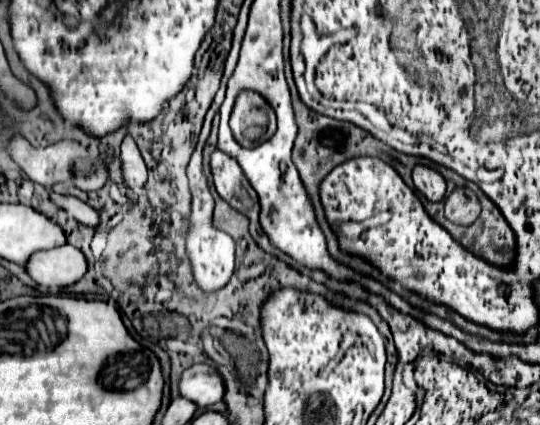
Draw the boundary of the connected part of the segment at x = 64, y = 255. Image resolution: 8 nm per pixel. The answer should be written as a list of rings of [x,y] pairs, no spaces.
[[[61,245],[49,251],[33,253],[23,265],[29,277],[43,287],[67,287],[79,281],[85,271],[85,255],[73,245]]]

